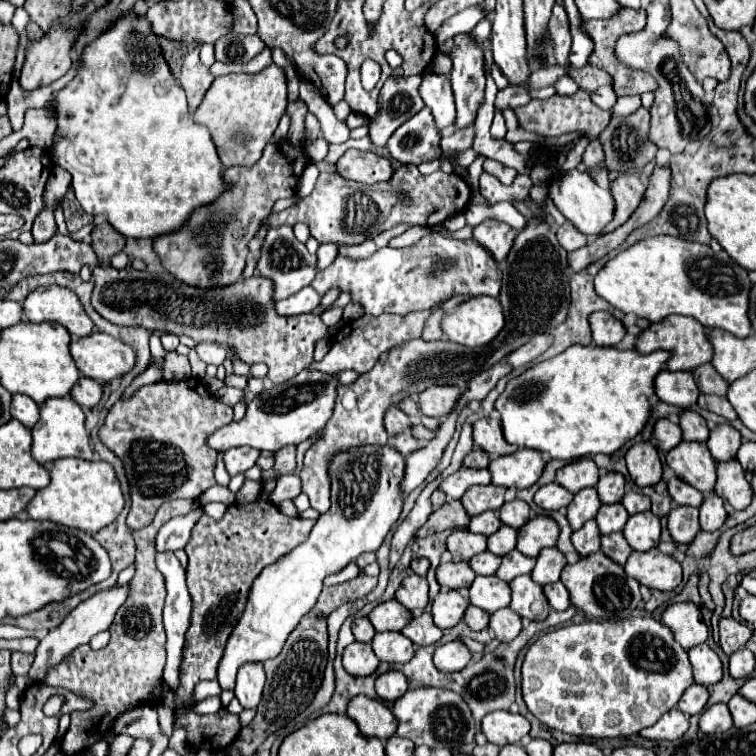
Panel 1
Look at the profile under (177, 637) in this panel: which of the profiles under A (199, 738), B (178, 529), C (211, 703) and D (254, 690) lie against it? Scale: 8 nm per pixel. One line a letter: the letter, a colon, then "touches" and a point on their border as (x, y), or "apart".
A: touches (187, 627)
B: touches (166, 550)
C: apart
D: apart

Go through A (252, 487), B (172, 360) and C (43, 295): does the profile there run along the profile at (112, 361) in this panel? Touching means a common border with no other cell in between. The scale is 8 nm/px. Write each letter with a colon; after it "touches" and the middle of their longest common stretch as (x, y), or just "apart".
A: apart
B: apart
C: touches (84, 336)

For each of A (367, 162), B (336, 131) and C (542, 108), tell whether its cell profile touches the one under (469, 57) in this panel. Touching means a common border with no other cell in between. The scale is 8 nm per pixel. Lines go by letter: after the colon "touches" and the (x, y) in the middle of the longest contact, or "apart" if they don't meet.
A: apart
B: apart
C: apart

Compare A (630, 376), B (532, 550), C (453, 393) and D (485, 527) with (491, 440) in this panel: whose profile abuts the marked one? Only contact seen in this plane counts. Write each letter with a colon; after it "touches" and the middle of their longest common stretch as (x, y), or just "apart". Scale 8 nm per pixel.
A: touches (503, 435)
B: apart
C: apart
D: apart

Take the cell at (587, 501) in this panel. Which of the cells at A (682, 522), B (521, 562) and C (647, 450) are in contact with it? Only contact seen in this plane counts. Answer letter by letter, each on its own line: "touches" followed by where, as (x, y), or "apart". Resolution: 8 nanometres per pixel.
A: apart
B: apart
C: apart

